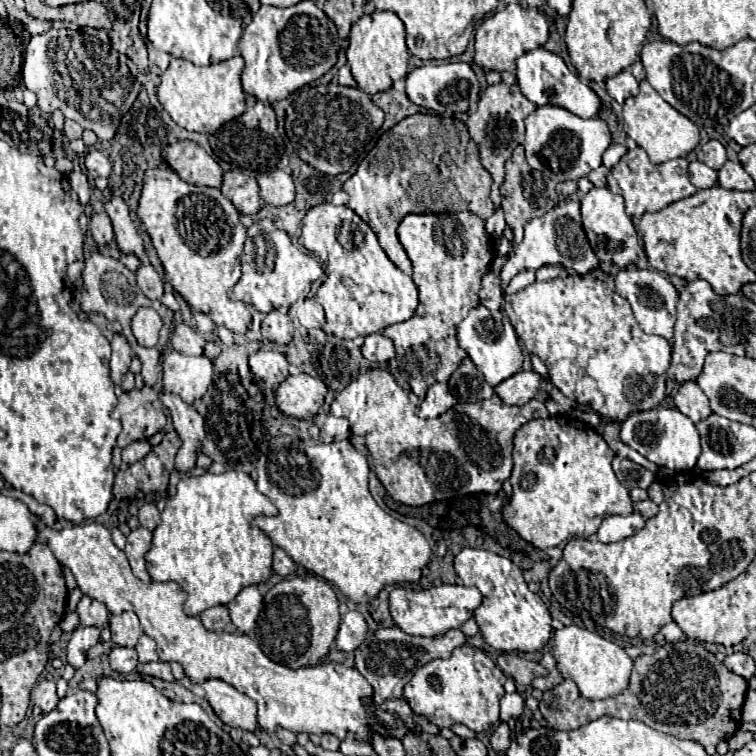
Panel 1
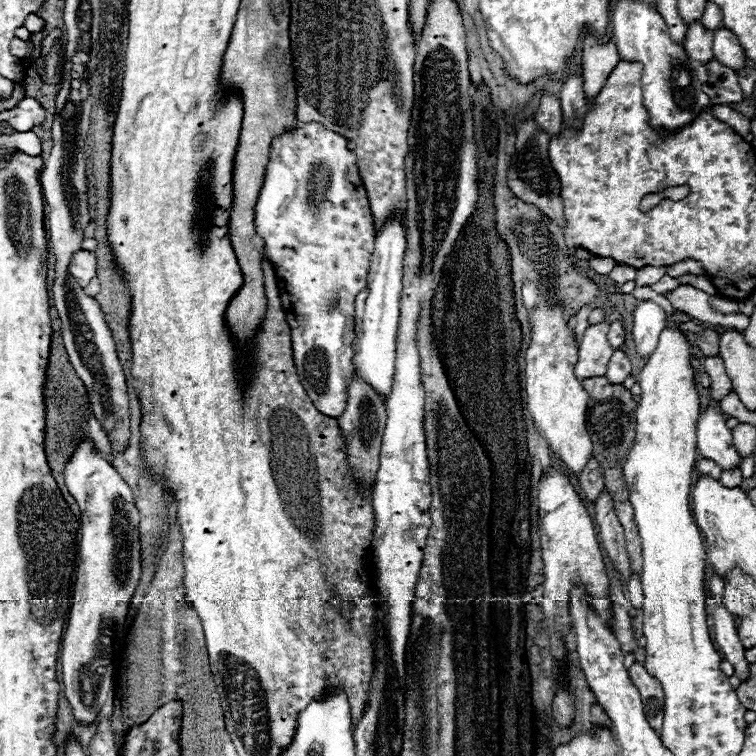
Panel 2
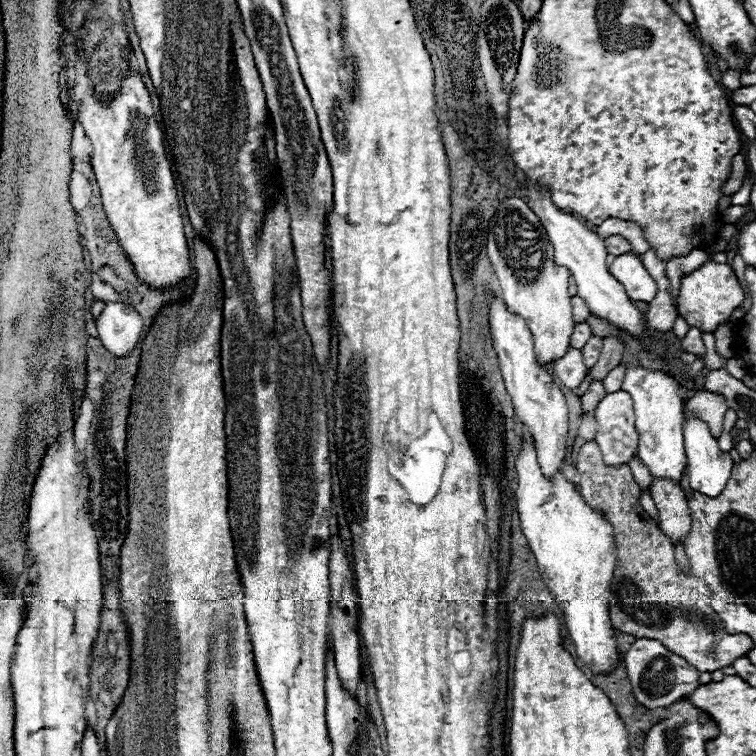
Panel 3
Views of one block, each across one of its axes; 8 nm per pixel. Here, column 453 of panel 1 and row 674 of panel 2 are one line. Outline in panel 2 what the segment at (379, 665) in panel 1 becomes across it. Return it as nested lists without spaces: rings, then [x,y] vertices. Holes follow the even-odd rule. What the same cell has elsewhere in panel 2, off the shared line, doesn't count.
[[[634,662],[628,672],[630,672],[630,678],[634,680],[634,684],[640,690],[640,696],[642,696],[642,702],[644,702],[644,714],[646,714],[650,726],[658,732],[662,728],[662,718],[664,718],[662,684],[654,676],[650,676],[648,670],[640,662]]]

